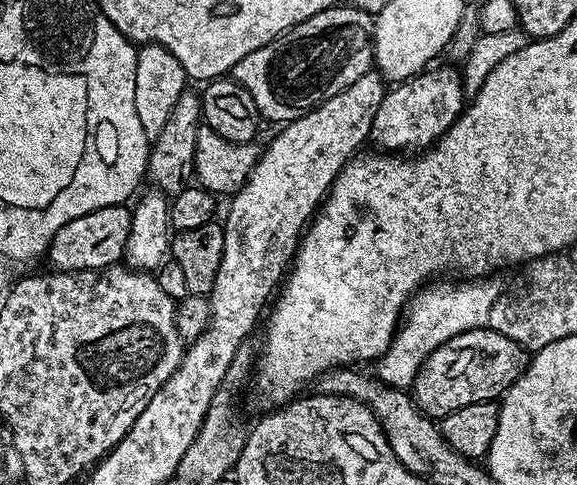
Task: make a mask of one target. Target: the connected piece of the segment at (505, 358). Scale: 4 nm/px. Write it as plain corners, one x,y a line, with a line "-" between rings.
478,327
457,333
457,337
449,337
445,345
433,349
415,374
415,404
423,414
438,421
464,405
473,405
486,399
498,400
518,381
528,362
524,348
519,347
517,341
509,341
509,337
497,333
492,327

